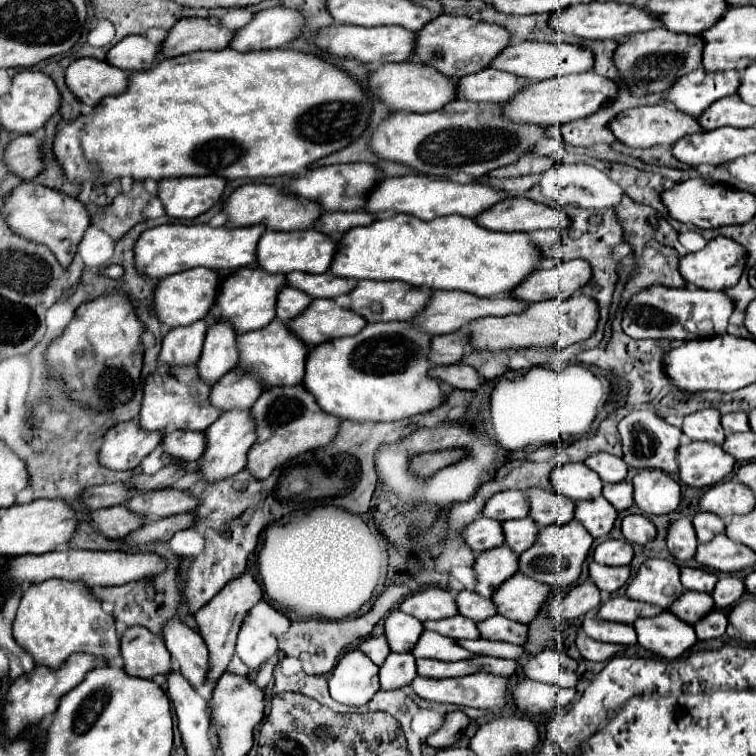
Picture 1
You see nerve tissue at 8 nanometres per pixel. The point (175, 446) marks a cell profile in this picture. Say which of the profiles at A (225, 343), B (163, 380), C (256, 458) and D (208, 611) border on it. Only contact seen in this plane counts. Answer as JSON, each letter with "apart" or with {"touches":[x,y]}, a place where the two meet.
{"A":"apart","B":{"touches":[184,429]},"C":"apart","D":"apart"}

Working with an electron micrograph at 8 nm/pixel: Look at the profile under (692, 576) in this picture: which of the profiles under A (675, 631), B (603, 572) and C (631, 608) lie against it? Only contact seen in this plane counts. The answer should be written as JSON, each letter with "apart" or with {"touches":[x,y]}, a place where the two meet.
{"A":"apart","B":"apart","C":"apart"}

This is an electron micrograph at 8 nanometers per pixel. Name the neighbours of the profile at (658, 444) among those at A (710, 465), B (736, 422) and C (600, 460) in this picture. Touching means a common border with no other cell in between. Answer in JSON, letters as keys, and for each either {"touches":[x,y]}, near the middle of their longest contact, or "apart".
{"A":{"touches":[677,461]},"B":"apart","C":{"touches":[625,462]}}

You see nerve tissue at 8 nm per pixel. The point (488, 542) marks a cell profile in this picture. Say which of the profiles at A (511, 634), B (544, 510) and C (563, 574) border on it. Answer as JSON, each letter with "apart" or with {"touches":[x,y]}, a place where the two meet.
{"A":"apart","B":"apart","C":"apart"}

